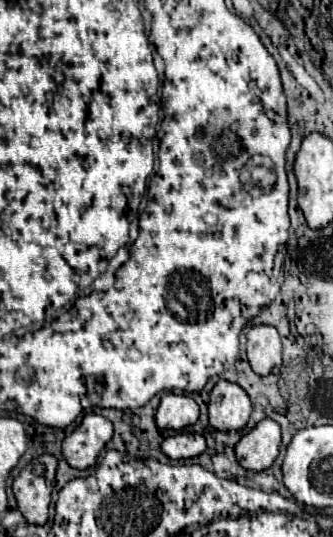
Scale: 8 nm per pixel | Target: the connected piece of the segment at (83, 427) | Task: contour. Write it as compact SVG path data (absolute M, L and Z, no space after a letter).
M87 413L81 425L63 439L63 457L75 469L95 465L101 449L113 437L113 425L103 415Z

